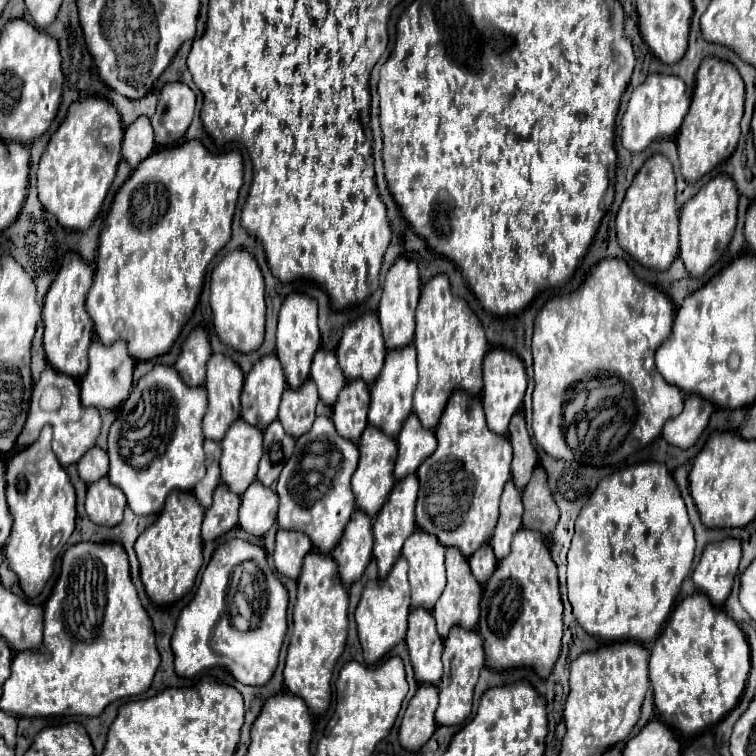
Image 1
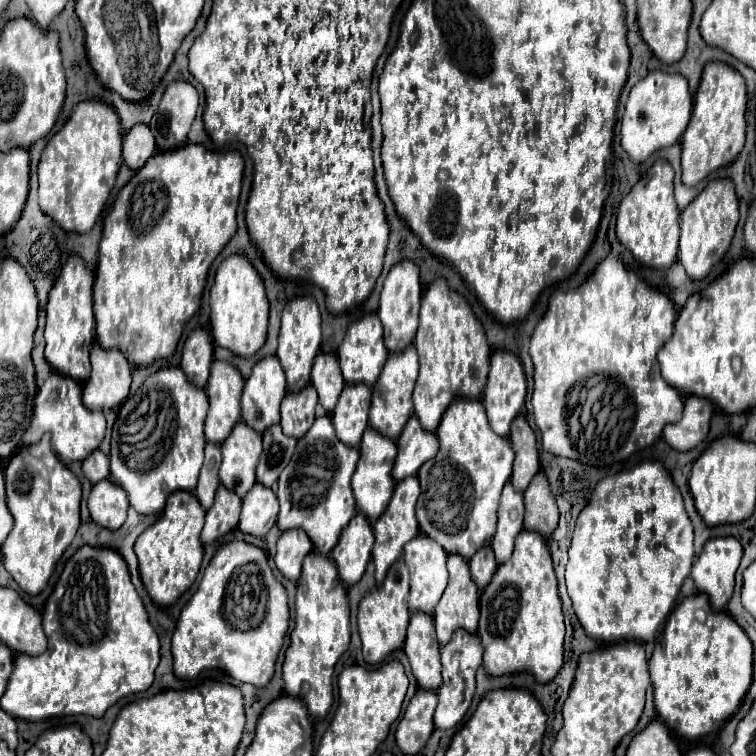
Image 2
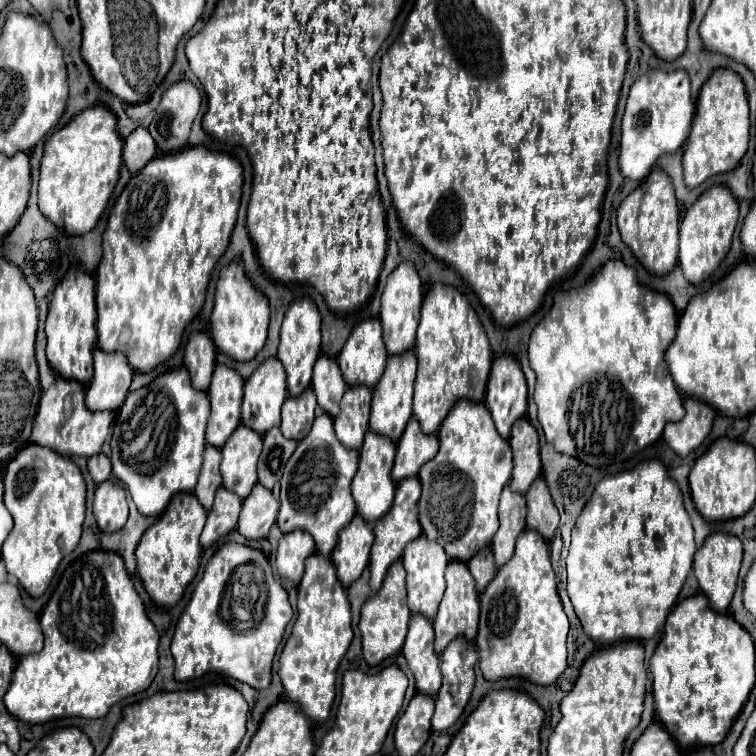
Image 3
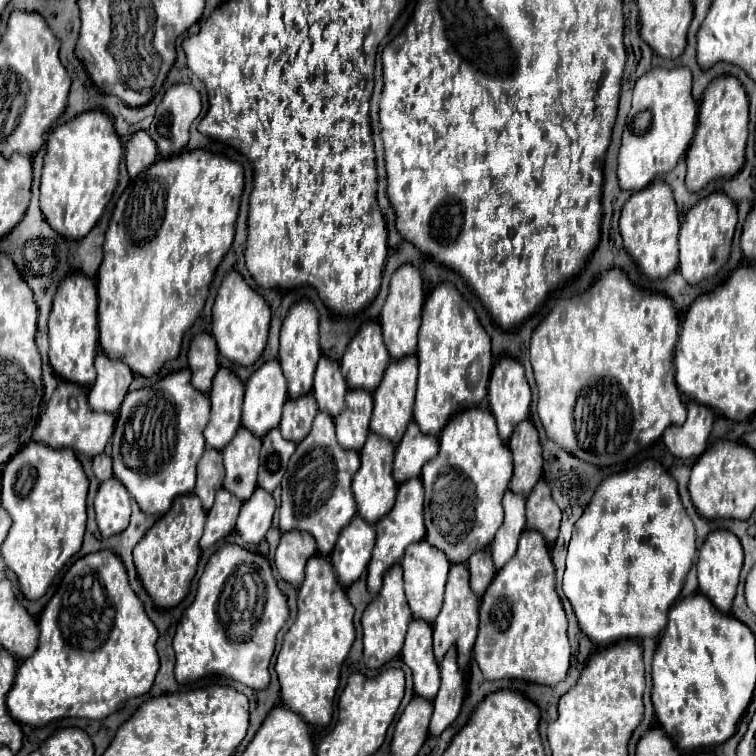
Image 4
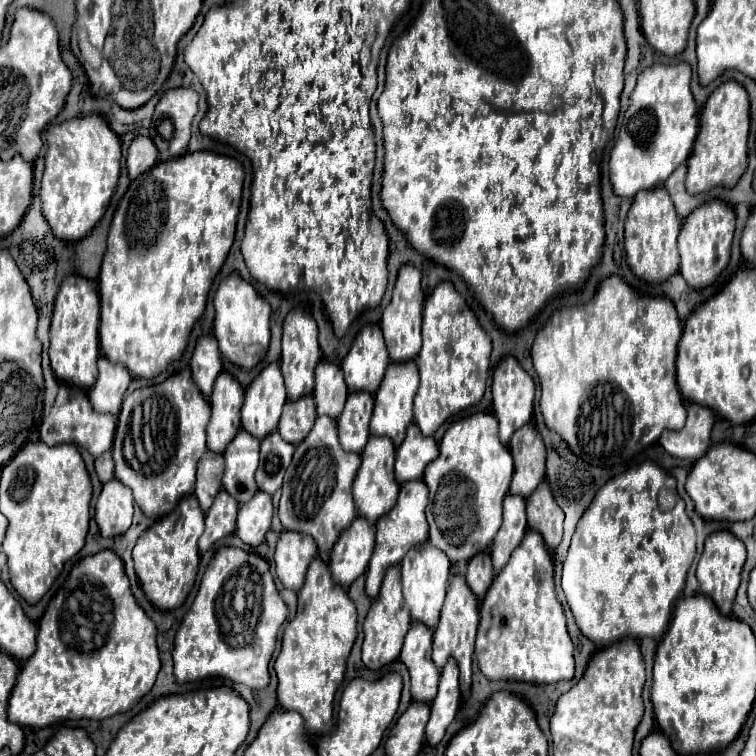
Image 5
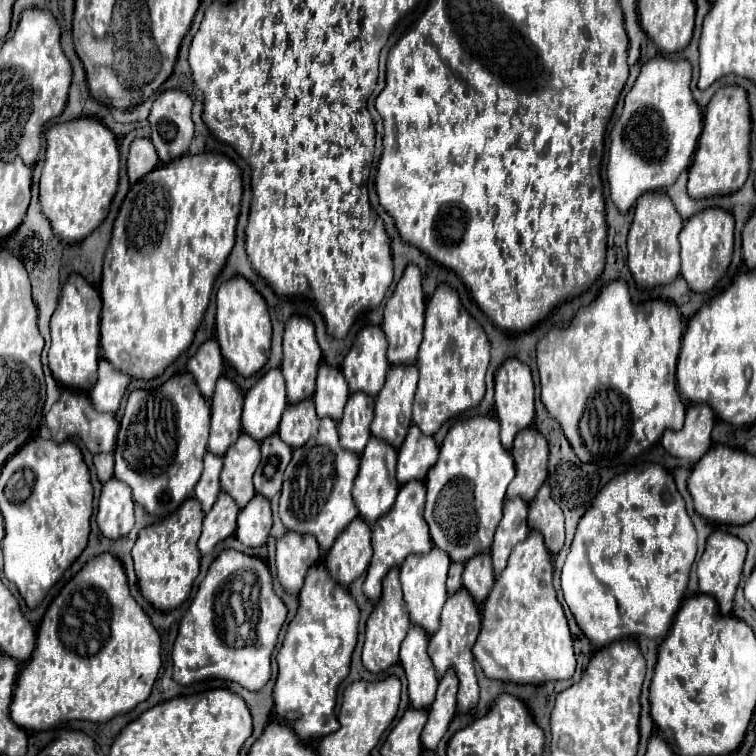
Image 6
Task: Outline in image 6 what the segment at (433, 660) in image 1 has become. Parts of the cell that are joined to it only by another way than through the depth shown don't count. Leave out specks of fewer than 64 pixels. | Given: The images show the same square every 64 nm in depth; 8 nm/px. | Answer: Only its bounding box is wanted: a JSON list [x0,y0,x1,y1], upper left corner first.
[400,626,438,710]

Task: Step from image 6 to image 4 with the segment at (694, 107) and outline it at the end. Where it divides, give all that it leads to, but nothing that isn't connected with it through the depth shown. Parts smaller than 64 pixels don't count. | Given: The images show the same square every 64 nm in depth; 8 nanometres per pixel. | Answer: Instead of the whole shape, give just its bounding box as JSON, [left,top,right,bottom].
[616,66,698,192]

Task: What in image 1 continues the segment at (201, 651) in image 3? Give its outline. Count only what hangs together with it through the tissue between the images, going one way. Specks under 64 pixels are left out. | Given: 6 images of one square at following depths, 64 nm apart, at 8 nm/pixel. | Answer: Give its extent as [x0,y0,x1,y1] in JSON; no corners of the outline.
[172,540,288,686]

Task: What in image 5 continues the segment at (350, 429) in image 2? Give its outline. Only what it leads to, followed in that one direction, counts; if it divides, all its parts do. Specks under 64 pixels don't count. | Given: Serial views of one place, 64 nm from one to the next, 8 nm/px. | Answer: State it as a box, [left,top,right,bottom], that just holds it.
[338,392,374,454]

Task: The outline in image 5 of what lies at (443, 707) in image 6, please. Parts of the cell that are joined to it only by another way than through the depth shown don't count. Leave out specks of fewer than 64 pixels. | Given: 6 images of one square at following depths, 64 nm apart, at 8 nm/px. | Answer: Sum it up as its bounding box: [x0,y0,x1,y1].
[426,658,460,746]

